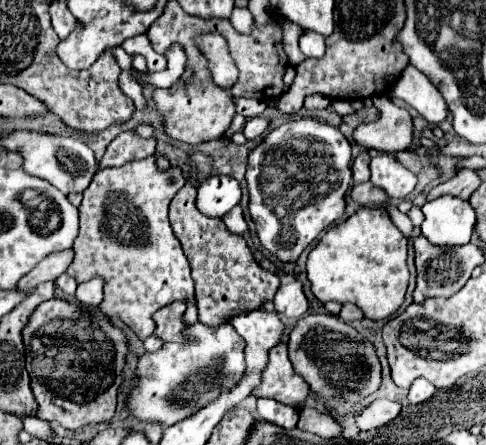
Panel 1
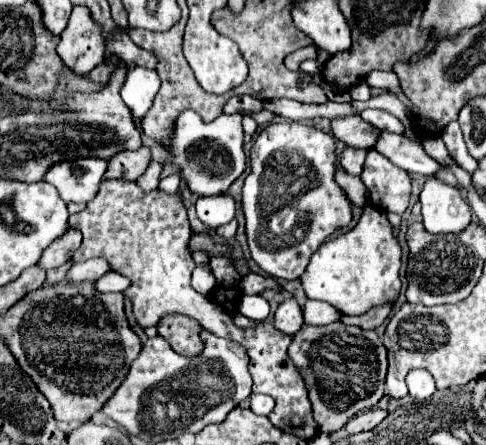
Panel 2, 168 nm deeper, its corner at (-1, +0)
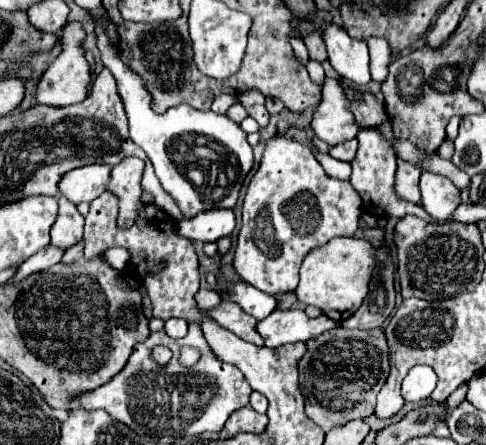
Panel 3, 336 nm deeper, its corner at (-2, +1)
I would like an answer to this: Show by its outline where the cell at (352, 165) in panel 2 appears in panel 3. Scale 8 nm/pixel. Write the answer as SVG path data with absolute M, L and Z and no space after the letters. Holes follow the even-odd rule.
M348 139L348 141L342 141L342 143L334 145L330 149L330 155L334 159L340 159L340 161L352 161L354 155L356 155L356 147L358 147L356 139Z

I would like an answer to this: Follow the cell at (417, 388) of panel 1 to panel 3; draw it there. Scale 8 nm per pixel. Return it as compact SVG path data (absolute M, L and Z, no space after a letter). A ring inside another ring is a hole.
M418 365L418 367L412 367L410 373L404 377L402 397L412 403L424 401L430 397L434 387L436 387L436 375L434 375L432 367Z

